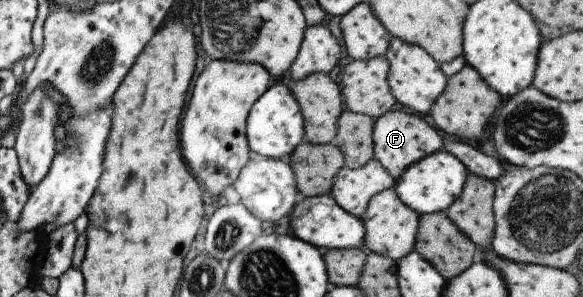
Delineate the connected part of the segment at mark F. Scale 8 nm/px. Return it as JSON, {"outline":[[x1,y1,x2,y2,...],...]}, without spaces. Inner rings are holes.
{"outline":[[400,109,388,110,373,120,372,126,373,158,396,179,410,164,417,162,426,155,442,149,443,139,416,114,406,113]]}

